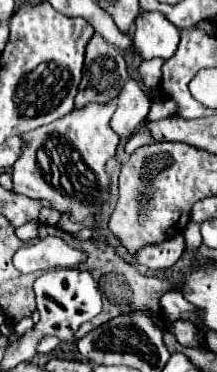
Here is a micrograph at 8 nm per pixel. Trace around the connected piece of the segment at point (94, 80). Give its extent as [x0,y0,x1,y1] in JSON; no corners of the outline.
[75,33,129,107]

